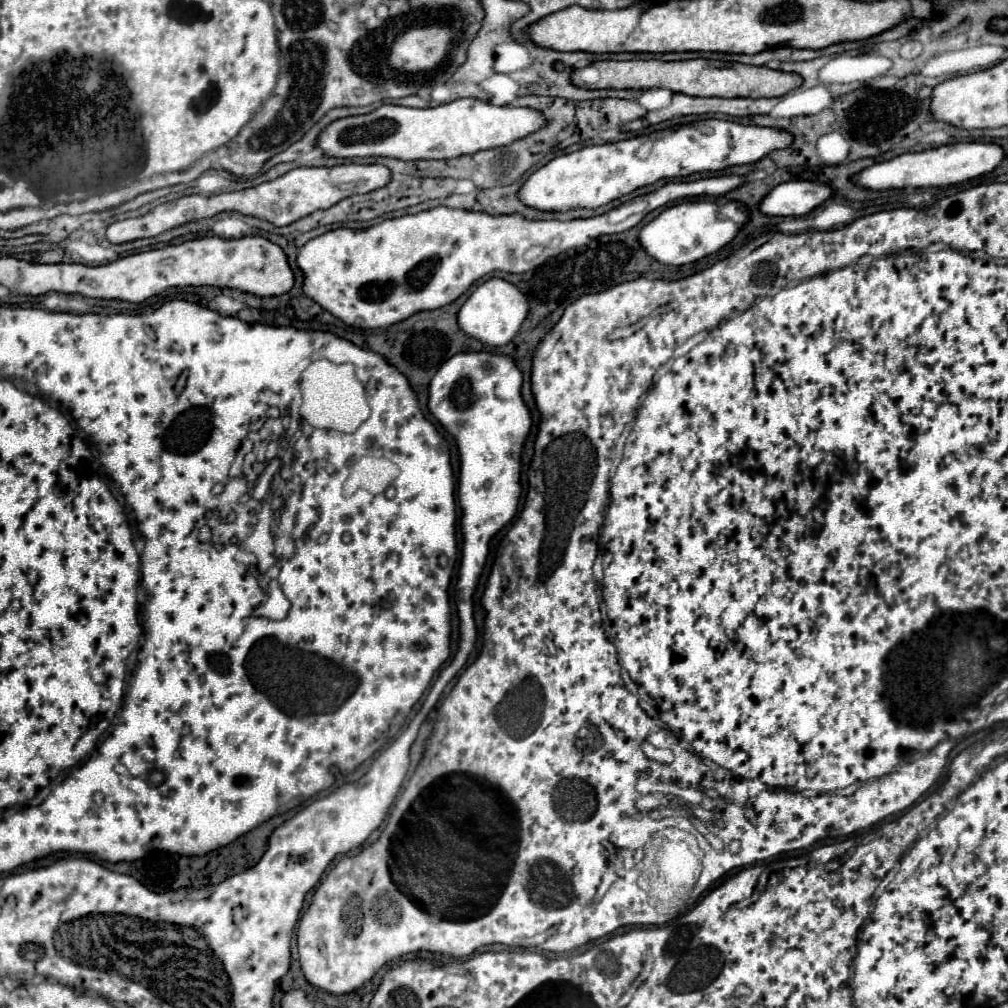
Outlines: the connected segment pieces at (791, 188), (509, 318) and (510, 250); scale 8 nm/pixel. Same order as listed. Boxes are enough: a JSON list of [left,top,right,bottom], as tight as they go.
[[761,180,835,216],[459,278,529,346],[297,174,747,328]]

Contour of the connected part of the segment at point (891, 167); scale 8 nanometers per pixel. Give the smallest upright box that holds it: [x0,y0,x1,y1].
[853,142,1005,190]

